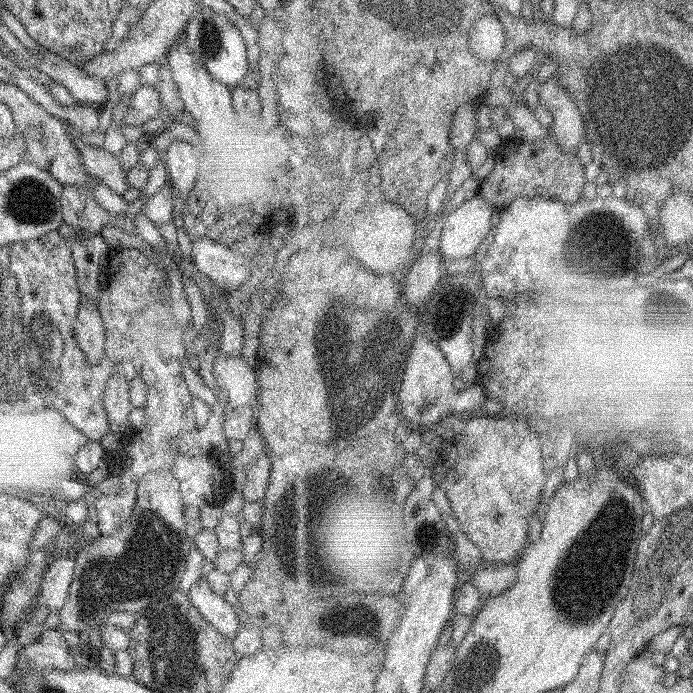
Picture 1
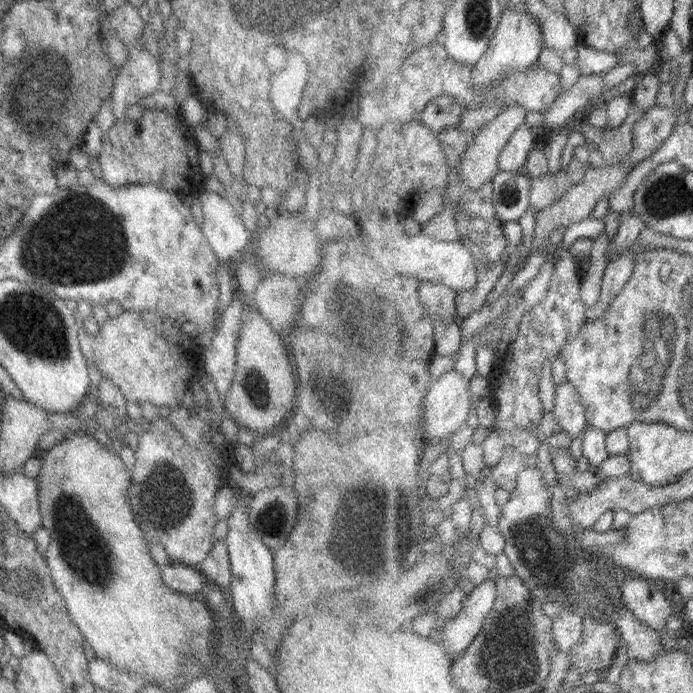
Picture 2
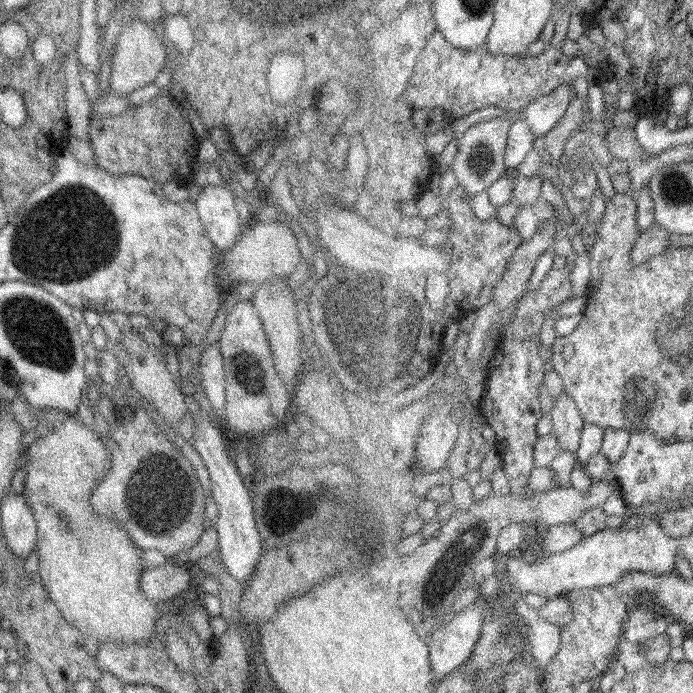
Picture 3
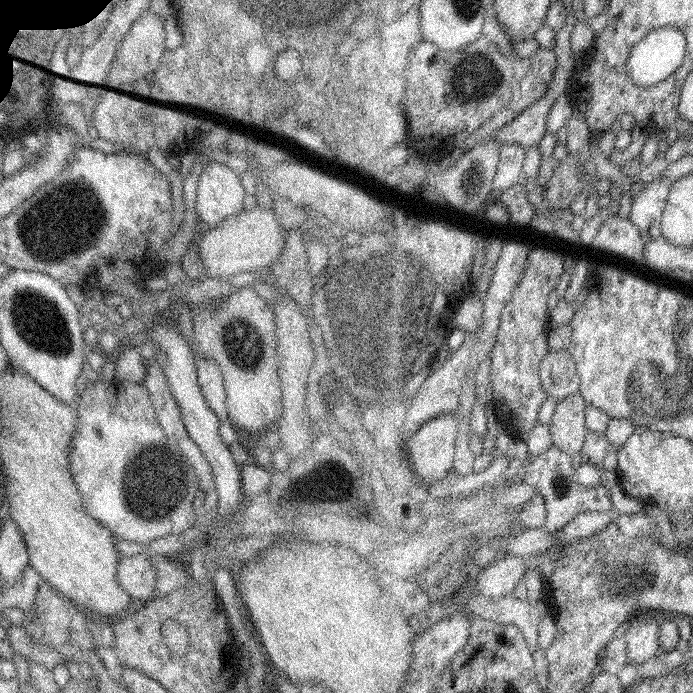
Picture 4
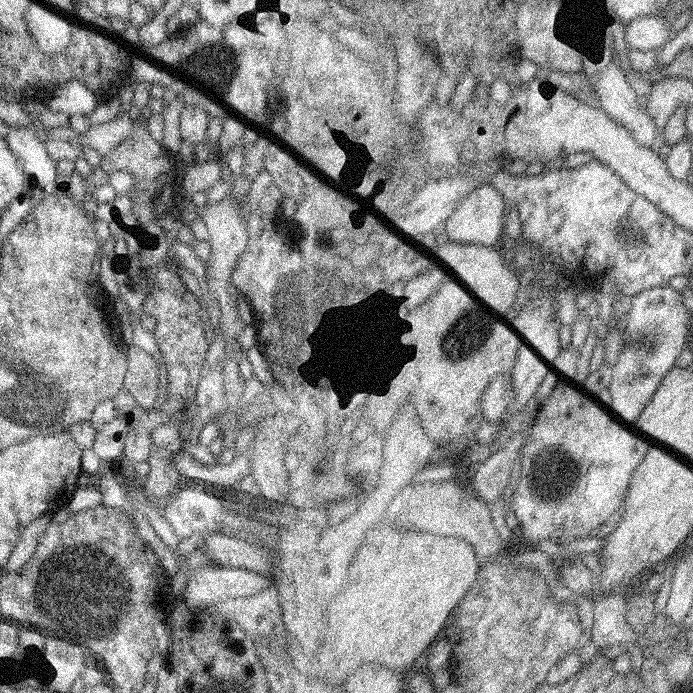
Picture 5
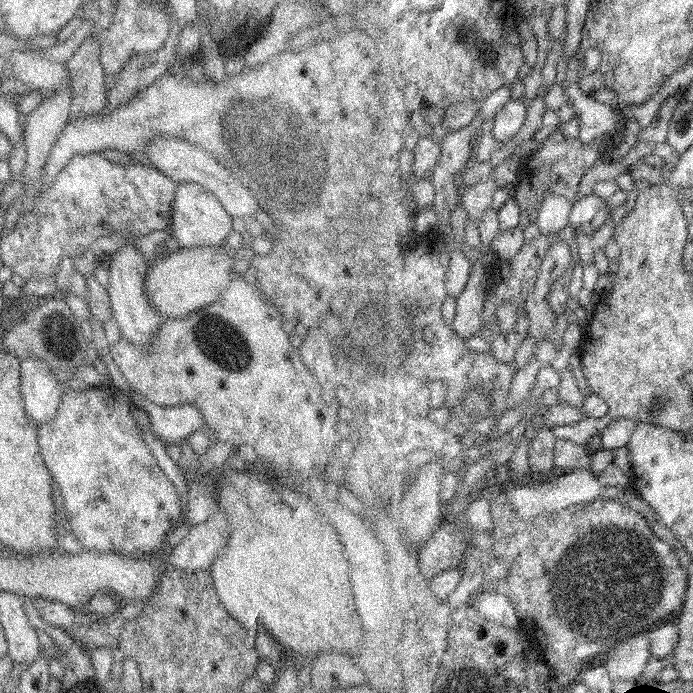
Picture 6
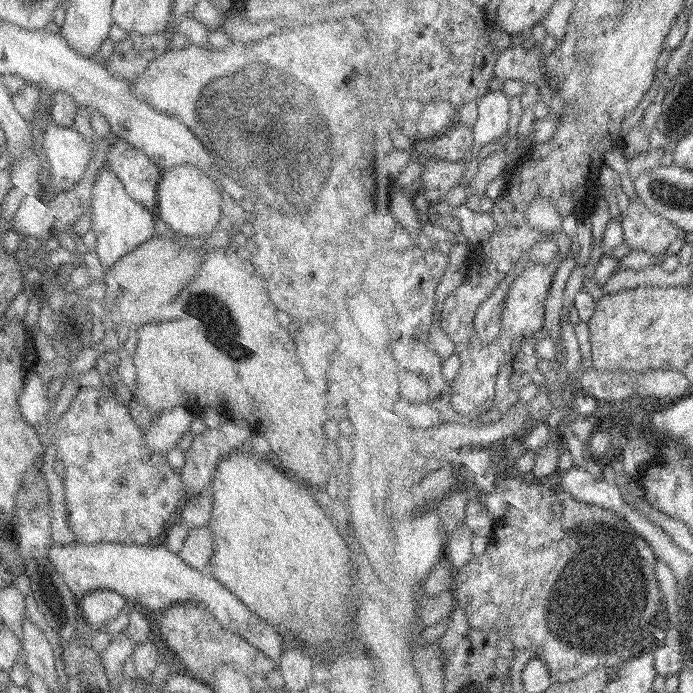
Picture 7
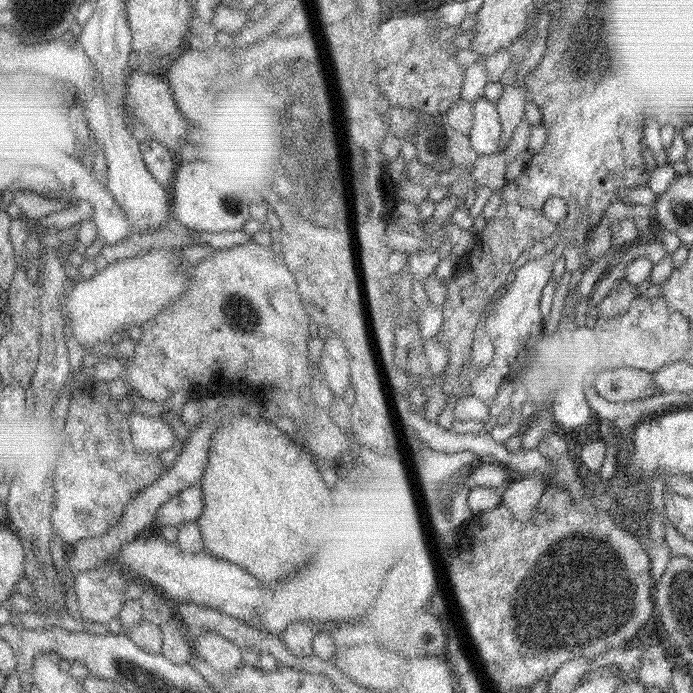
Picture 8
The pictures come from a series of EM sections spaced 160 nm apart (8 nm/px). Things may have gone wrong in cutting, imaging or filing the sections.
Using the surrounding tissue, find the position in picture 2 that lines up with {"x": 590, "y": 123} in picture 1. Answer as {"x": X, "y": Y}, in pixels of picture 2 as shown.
{"x": 102, "y": 123}

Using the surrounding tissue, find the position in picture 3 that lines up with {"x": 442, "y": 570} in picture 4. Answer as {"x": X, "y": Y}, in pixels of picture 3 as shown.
{"x": 440, "y": 576}

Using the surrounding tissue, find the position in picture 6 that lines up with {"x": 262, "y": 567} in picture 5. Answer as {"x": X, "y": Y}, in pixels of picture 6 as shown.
{"x": 437, "y": 564}

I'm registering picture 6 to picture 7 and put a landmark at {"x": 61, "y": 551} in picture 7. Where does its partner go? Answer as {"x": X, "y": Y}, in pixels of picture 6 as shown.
{"x": 49, "y": 554}

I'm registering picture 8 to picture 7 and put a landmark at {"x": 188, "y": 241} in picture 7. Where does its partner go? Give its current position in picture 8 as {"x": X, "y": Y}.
{"x": 216, "y": 241}

